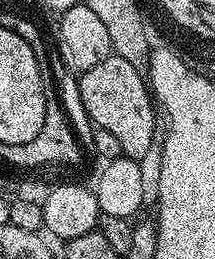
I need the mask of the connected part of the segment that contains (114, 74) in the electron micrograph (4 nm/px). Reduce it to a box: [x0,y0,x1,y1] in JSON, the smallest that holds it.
[78,55,157,162]

